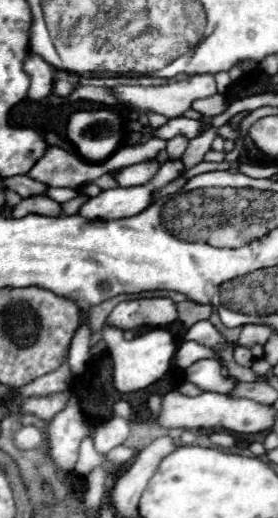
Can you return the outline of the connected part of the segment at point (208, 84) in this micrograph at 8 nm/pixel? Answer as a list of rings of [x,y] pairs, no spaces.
[[[191,75],[159,87],[115,87],[113,93],[141,111],[155,111],[165,117],[181,117],[195,99],[217,93],[215,75]]]

